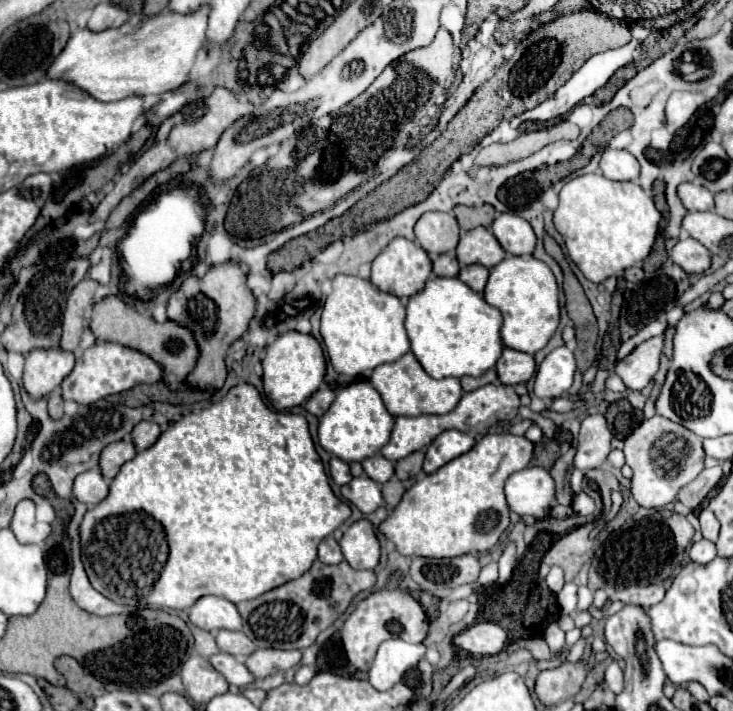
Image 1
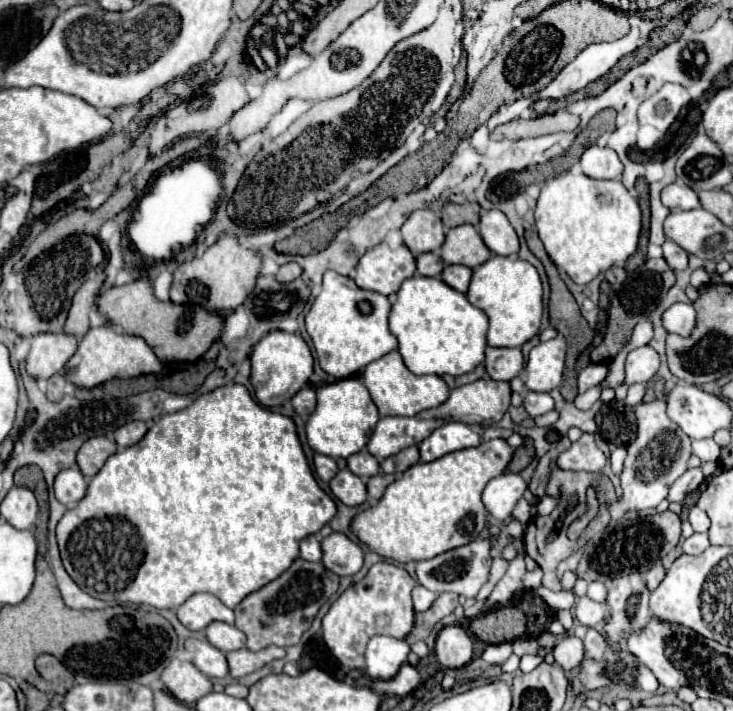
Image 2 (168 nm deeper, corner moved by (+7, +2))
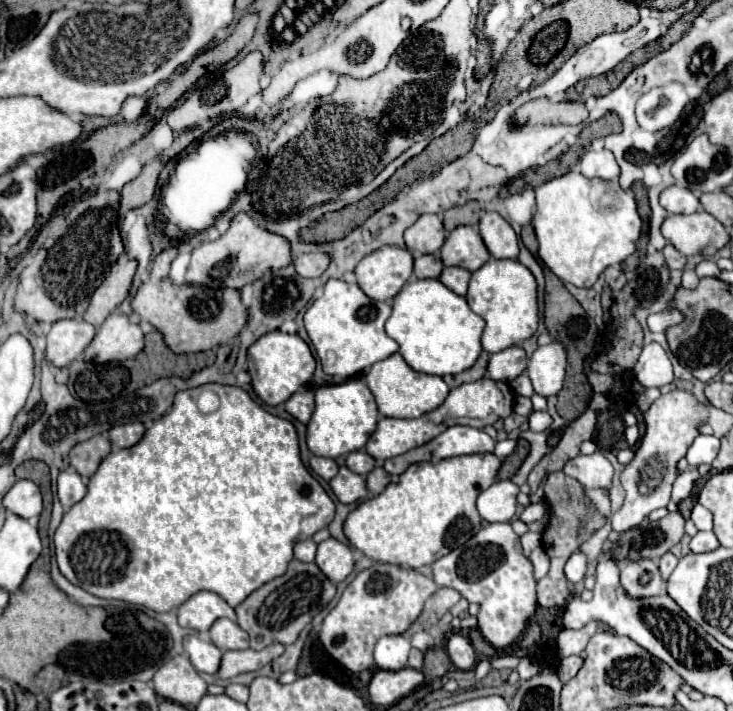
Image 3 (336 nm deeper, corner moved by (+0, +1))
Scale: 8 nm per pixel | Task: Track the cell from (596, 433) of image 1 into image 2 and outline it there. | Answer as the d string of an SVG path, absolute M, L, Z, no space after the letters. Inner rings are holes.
M584 432L578 442L574 442L566 452L560 454L556 466L562 470L586 470L600 472L606 464L604 452L596 446L594 434Z

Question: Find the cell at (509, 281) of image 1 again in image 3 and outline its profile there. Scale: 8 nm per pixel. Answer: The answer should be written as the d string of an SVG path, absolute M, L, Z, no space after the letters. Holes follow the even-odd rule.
M489 259L487 265L473 271L465 299L469 307L485 321L481 347L487 353L521 345L537 331L537 283L531 271L515 259Z

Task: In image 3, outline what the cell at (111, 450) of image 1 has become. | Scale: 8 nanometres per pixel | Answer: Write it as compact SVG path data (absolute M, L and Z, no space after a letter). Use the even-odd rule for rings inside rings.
M99 433L79 445L75 445L75 449L71 449L69 453L69 463L71 467L81 475L81 477L91 477L101 459L105 459L111 451L111 441L105 433Z

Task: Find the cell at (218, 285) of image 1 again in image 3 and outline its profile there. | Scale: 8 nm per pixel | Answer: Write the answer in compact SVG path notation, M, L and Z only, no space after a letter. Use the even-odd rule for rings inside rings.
M239 213L233 217L231 227L219 239L203 241L199 247L195 247L185 283L199 283L213 289L241 289L243 285L259 279L267 269L281 269L287 267L291 261L293 257L289 239L259 227L247 213Z

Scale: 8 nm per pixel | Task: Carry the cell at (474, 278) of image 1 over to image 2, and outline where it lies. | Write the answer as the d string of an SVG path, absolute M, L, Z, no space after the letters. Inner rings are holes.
M446 266L444 272L442 272L442 280L456 288L458 292L468 292L468 286L470 286L470 280L472 280L472 270L468 266Z

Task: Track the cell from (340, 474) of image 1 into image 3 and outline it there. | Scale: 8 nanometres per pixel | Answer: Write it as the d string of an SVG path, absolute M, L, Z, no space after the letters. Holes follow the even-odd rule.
M315 455L309 459L309 467L311 467L319 477L323 477L325 481L333 479L333 477L337 475L337 471L339 471L339 467L337 467L337 463L335 463L333 459L315 457Z

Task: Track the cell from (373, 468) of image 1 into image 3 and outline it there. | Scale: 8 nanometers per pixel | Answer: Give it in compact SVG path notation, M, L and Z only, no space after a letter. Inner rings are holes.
M363 449L349 453L345 463L347 463L347 467L349 467L353 473L359 473L359 475L363 475L363 477L365 477L373 467L375 467L373 457L371 457L371 455L367 455Z

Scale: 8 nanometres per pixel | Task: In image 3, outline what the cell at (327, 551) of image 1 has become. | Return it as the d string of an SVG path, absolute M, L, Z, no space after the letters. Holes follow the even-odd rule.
M305 539L305 541L295 543L293 557L299 559L299 561L303 561L303 563L313 563L313 559L315 559L315 551L317 551L317 545L313 543L313 539Z

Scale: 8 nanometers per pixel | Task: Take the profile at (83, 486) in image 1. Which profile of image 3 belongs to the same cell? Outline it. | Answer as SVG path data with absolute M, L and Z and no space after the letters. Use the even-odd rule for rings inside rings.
M73 469L61 471L57 477L57 497L63 505L63 509L71 509L71 505L75 505L77 501L81 501L87 493L87 485L85 481L79 477L79 473L75 473Z

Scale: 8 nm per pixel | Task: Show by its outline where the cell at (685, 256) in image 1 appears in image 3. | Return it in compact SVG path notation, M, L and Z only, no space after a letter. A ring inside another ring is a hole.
M667 243L663 247L663 255L665 255L665 263L669 269L683 269L685 267L685 257L671 243Z

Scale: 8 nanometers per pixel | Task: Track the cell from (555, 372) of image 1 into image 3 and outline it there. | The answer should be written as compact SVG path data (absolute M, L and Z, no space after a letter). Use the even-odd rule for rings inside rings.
M553 341L545 347L537 347L527 361L527 375L533 383L535 393L549 397L557 395L565 381L567 357L561 343Z

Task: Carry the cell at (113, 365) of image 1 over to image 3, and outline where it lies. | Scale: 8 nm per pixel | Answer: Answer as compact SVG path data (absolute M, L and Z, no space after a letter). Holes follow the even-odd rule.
M111 313L97 329L95 339L85 349L85 361L109 363L135 357L143 349L143 331L125 313Z

